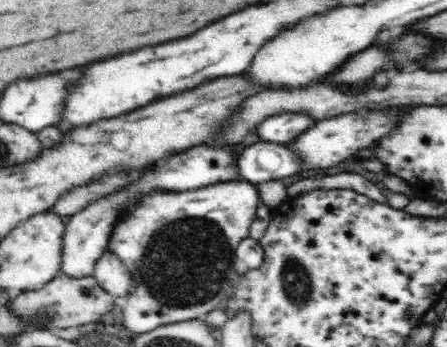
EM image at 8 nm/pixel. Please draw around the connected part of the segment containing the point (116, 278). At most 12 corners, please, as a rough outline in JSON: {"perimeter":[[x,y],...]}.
{"perimeter":[[109,250],[92,275],[121,302],[133,290],[129,269]]}

